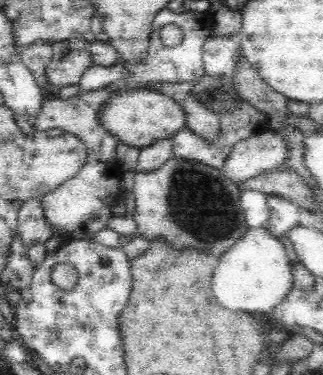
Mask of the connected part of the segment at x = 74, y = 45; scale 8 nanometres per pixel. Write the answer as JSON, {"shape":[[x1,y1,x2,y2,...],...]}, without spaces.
{"shape":[[84,38,54,43,53,56,46,70,49,83,59,88,78,85,87,69,94,64,88,46,89,41]]}

